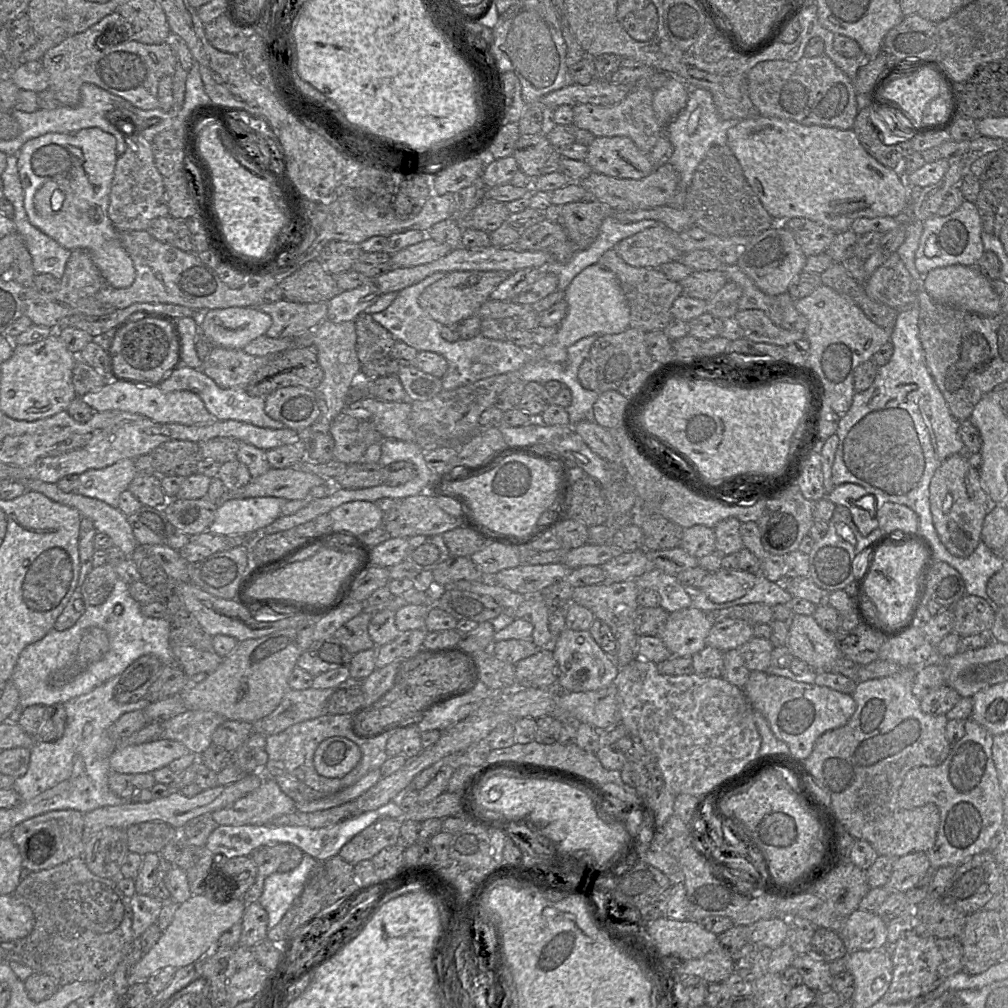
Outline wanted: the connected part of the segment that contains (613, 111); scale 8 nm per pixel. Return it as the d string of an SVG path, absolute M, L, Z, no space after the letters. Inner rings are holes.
M633 88L621 102L614 105L581 104L573 108L573 124L577 129L591 132L596 138L625 136L630 138L644 153L649 153L655 146L661 130L654 109L654 92L649 88Z

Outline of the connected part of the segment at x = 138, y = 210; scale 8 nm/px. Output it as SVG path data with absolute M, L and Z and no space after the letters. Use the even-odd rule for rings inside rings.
M125 125L125 152L118 156L112 180L108 215L119 231L147 230L150 222L169 215L164 189L164 177L154 163L154 148L134 135L132 125Z

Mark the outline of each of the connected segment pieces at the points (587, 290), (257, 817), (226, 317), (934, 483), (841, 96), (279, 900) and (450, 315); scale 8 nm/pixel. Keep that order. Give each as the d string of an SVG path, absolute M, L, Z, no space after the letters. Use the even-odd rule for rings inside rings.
M591 265L580 272L563 292L567 312L557 327L555 339L548 345L527 349L531 358L550 362L565 362L567 348L589 336L618 334L630 327L630 311L616 275L599 265Z
M264 777L255 791L234 802L231 806L211 814L218 826L269 825L274 819L296 811L296 803L288 797L272 777Z
M228 307L199 313L199 330L214 346L229 349L244 349L255 338L266 335L272 318L257 307Z
M953 454L936 469L929 485L929 501L933 525L942 544L954 556L970 556L981 542L982 525L993 504L981 482L979 470L970 465L967 454Z
M825 55L795 62L764 61L748 72L747 79L748 95L760 116L849 130L858 114L853 80Z
M304 854L301 863L286 873L274 873L264 882L258 900L268 914L268 931L273 929L302 894L317 861Z
M453 271L434 282L421 293L418 302L421 308L440 325L459 324L464 319L478 315L492 291L503 282L510 273L505 271Z

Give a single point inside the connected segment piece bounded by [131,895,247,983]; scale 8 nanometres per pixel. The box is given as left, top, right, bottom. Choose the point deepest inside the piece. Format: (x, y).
(198, 923)

